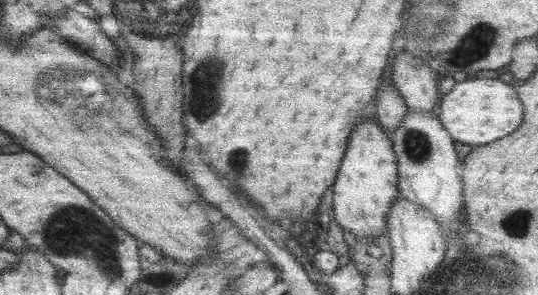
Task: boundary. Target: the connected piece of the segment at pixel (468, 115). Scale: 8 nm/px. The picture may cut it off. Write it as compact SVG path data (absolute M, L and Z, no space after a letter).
M500 79L460 81L440 97L438 121L454 141L478 147L500 137L508 137L522 121L522 105L516 91Z

